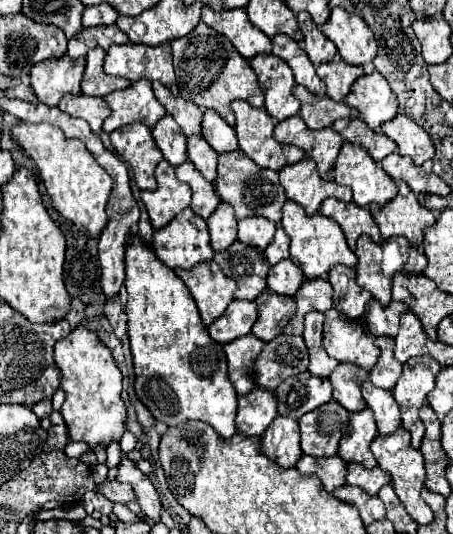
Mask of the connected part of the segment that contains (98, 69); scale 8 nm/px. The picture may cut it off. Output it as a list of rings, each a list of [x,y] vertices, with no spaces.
[[[94,48],[86,56],[86,70],[82,78],[82,94],[86,96],[106,96],[130,86],[124,78],[114,78],[104,72],[104,54],[106,52],[102,48]]]

